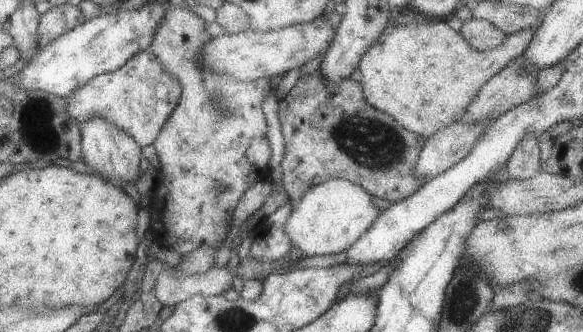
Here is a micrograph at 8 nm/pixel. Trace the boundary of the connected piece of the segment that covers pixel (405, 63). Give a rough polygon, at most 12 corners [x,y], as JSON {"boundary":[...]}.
{"boundary":[[445,19],[392,22],[359,61],[364,100],[427,139],[535,32],[470,47]]}

